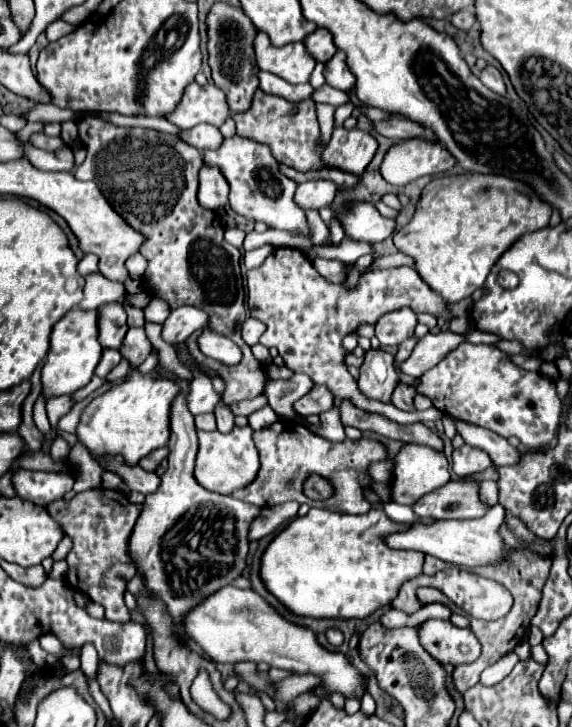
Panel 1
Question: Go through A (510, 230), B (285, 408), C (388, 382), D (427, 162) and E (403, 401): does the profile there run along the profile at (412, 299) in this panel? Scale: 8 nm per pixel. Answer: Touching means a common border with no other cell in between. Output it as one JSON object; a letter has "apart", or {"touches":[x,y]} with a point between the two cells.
{"A":{"touches":[429,286]},"B":{"touches":[306,374]},"C":{"touches":[367,396]},"D":"apart","E":{"touches":[401,409]}}

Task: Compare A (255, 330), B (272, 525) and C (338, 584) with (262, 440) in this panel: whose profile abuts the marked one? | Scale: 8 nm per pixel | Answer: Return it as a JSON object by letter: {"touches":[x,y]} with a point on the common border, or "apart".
{"A":"apart","B":{"touches":[282,503]},"C":{"touches":[358,514]}}

